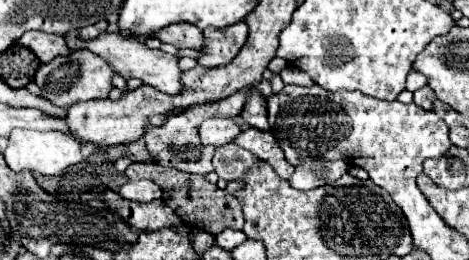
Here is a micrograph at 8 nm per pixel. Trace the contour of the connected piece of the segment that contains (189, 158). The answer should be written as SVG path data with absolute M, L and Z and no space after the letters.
M240 90L224 100L218 100L218 102L212 102L212 104L206 104L206 106L196 106L196 108L190 108L190 110L184 110L180 114L174 114L174 116L168 116L166 122L158 128L148 128L146 134L140 138L150 154L154 154L158 158L158 164L162 166L168 166L168 168L178 168L182 172L194 172L194 174L210 174L214 170L212 166L212 158L214 158L214 146L204 146L198 138L198 126L200 122L204 122L206 118L234 118L240 114L242 106L246 102L246 90Z

